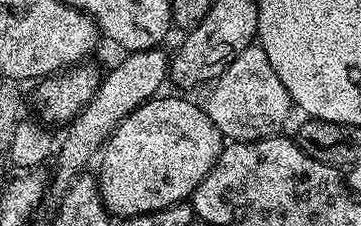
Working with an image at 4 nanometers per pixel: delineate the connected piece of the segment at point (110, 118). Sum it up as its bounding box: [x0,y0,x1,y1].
[59,49,170,183]

